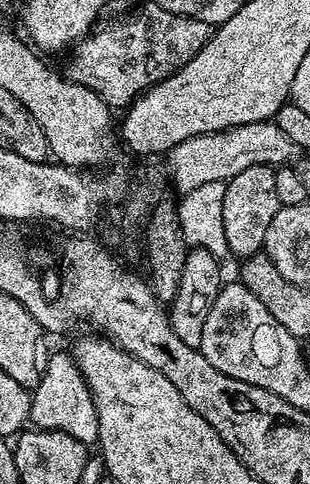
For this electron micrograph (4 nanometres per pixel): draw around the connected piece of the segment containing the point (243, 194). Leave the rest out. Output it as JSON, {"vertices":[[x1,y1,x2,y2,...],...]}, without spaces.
{"vertices":[[253,164,248,170,240,170,226,181,224,190,224,236,229,255,237,258,257,256,263,251,272,218,280,207,276,198,275,169,268,164]]}

